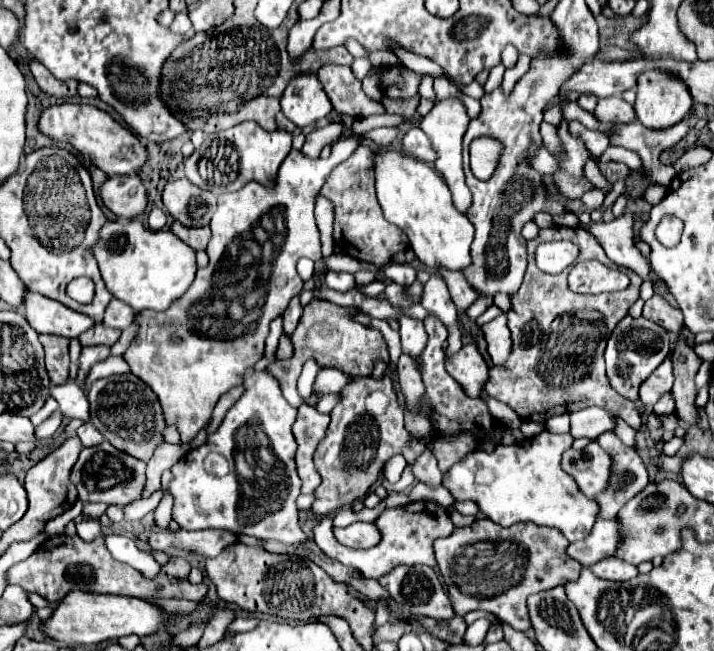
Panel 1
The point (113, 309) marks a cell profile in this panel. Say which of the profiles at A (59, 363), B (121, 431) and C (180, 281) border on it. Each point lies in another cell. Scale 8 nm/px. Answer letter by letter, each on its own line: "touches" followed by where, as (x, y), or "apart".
A: apart
B: apart
C: touches (125, 302)

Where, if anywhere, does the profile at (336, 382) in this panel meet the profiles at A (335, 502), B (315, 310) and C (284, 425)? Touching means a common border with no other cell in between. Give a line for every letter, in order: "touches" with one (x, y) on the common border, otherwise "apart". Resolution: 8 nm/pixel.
A: touches (347, 385)
B: touches (339, 370)
C: apart

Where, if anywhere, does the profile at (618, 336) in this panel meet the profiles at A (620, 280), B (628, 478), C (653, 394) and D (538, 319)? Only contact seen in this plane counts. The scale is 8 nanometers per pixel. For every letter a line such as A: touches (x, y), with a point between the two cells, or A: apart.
A: apart
B: apart
C: touches (647, 378)
D: touches (605, 367)

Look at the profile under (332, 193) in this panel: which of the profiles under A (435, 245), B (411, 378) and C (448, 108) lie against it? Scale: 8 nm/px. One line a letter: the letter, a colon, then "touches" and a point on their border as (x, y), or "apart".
A: touches (380, 204)
B: apart
C: apart

